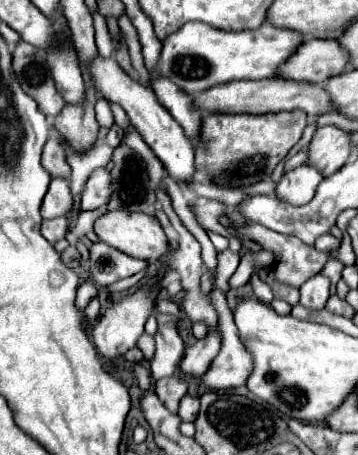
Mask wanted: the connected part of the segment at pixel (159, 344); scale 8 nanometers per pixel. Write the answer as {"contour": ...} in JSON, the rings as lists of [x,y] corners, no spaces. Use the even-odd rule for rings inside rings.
{"contour":[[[174,323],[158,325],[158,331],[154,335],[156,341],[156,355],[150,361],[150,373],[154,379],[170,377],[178,369],[178,363],[184,355],[184,341],[178,335],[178,329]]]}

